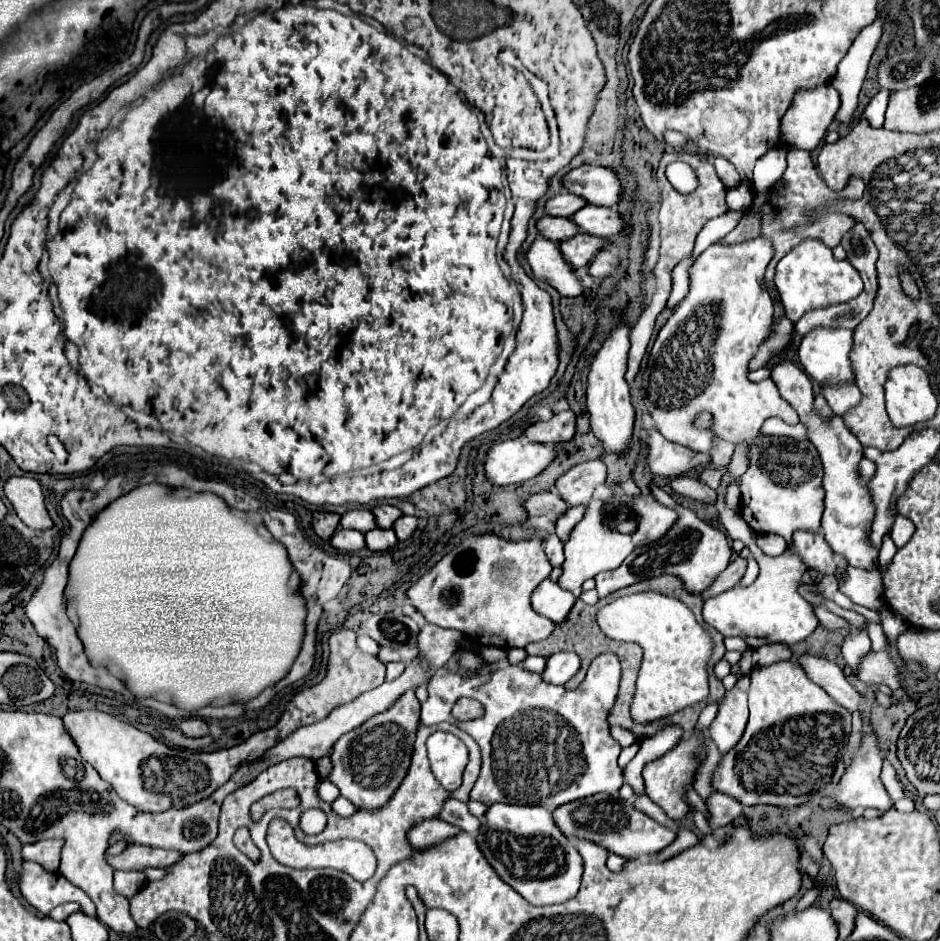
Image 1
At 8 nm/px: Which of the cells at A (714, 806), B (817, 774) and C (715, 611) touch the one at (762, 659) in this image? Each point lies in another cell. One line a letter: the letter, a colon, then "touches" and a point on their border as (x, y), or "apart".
A: apart
B: touches (772, 663)
C: touches (772, 643)

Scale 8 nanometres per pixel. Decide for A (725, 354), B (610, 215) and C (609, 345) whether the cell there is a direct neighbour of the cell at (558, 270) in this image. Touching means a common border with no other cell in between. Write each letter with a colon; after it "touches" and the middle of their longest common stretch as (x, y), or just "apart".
A: apart
B: apart
C: apart

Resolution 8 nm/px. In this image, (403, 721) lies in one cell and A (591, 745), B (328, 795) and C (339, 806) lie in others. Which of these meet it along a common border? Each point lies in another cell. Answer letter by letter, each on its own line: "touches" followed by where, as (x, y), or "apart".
A: touches (419, 714)
B: touches (334, 784)
C: touches (349, 800)

